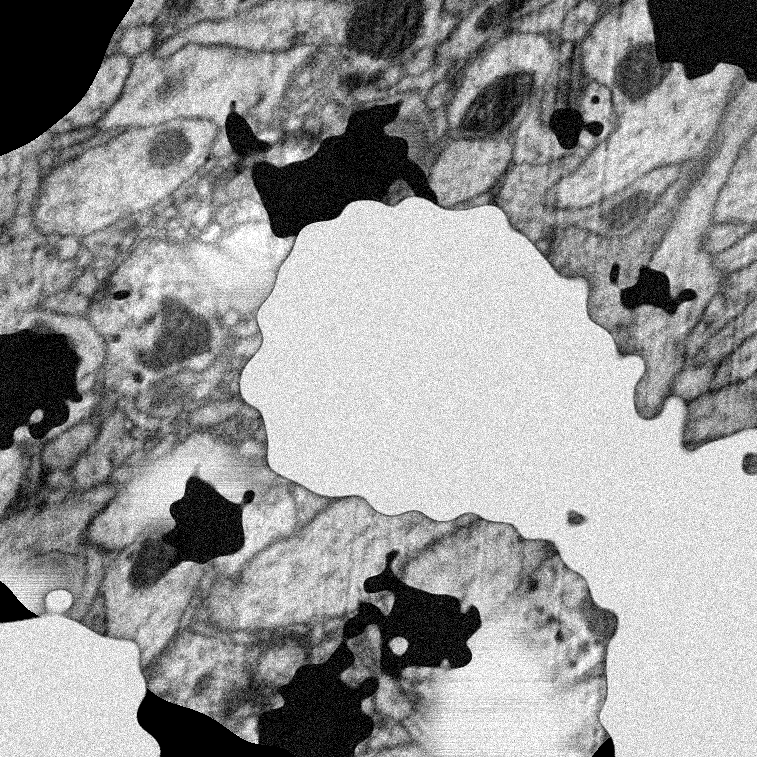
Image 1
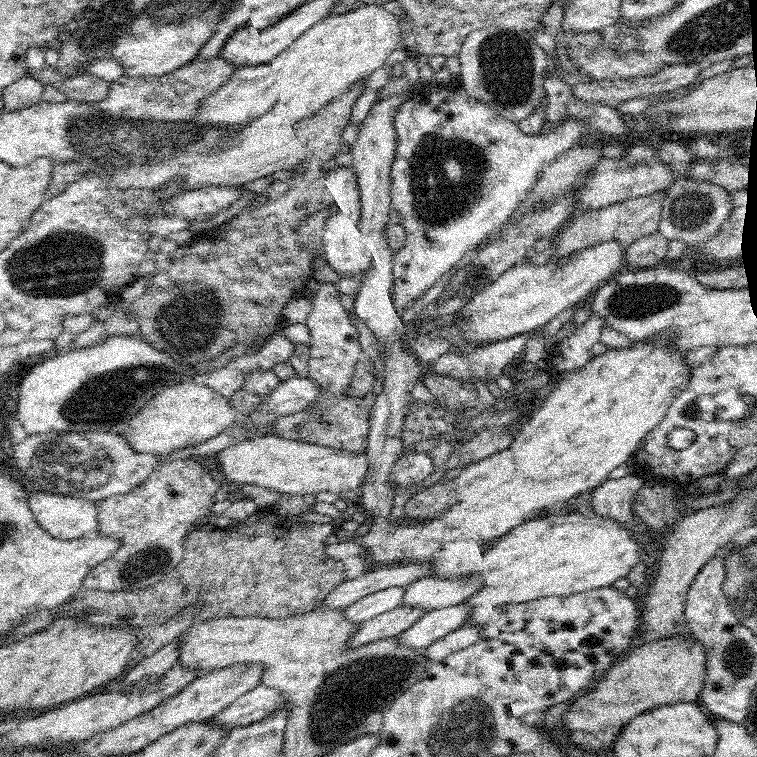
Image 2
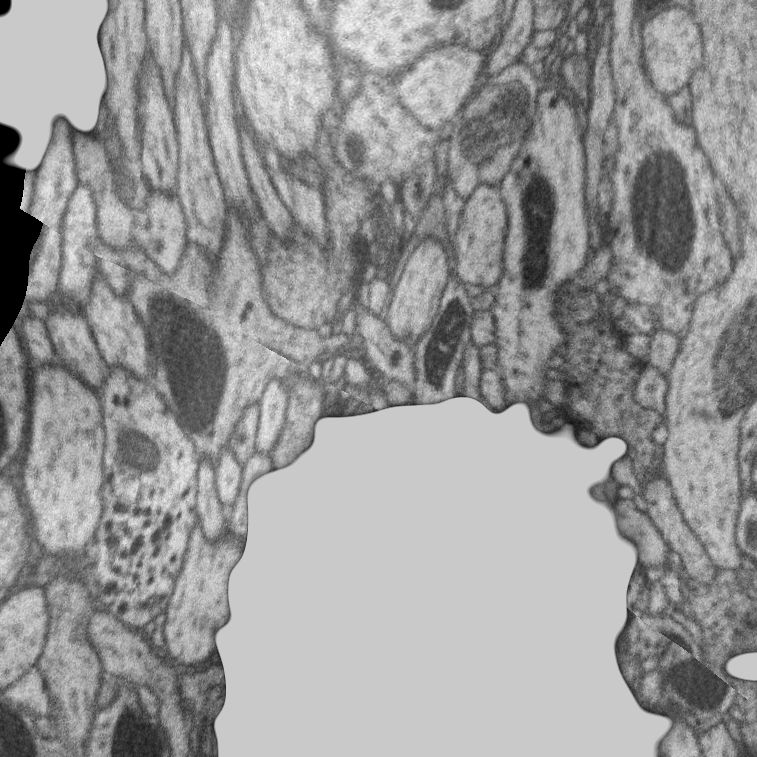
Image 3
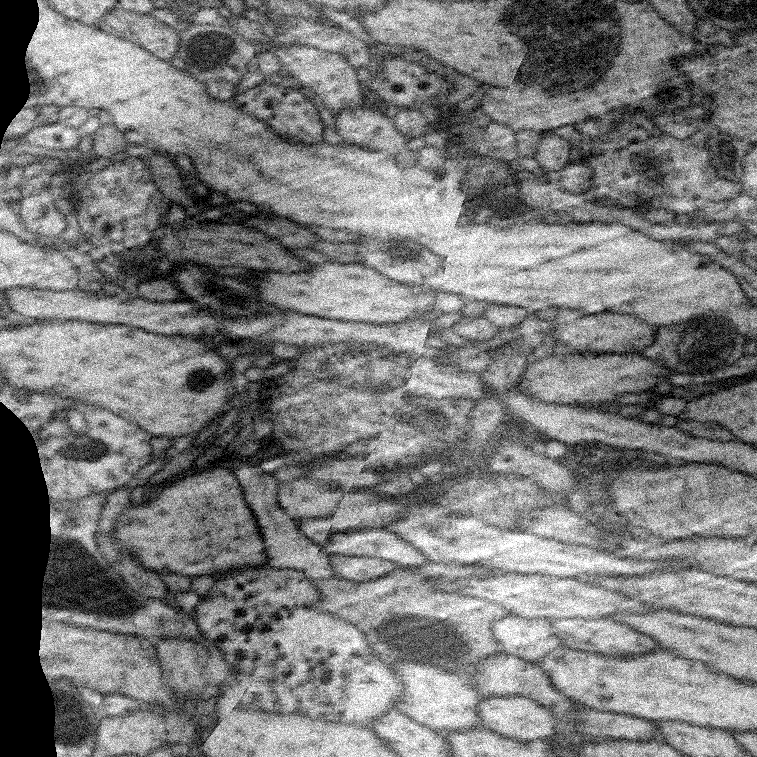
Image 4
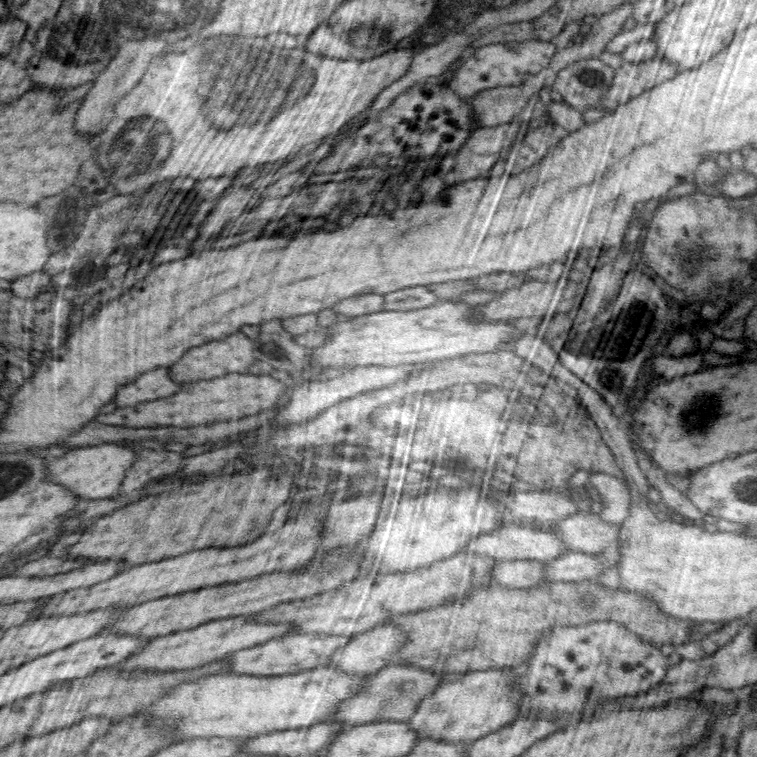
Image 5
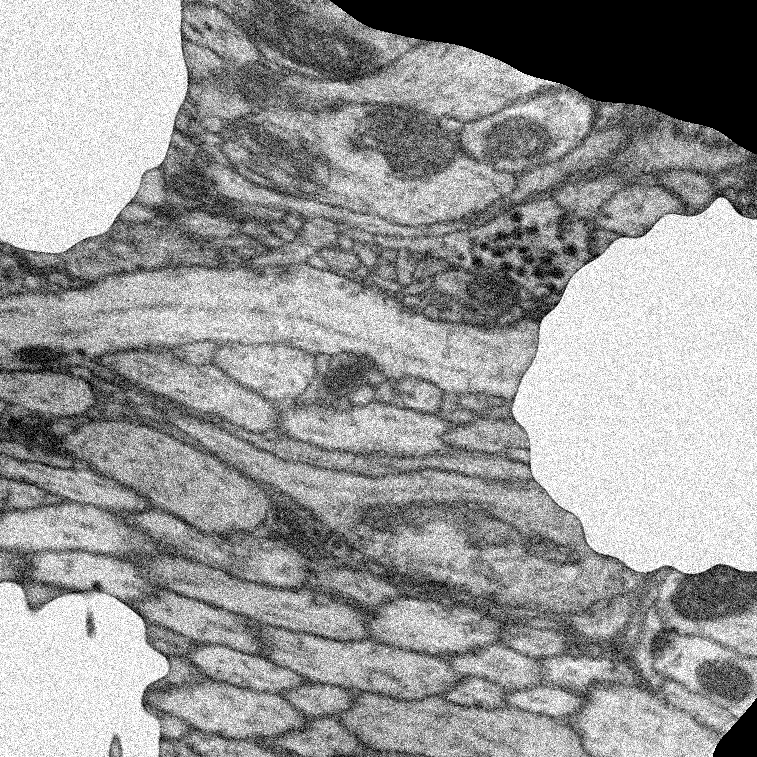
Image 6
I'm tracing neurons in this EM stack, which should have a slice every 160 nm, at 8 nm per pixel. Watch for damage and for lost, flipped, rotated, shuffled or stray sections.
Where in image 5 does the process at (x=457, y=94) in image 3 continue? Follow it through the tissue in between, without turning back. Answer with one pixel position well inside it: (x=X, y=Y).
(x=94, y=473)

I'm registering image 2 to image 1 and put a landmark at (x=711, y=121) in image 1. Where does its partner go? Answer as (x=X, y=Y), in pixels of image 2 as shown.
(x=26, y=603)

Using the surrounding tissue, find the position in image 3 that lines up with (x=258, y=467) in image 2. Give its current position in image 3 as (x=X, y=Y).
(x=421, y=284)

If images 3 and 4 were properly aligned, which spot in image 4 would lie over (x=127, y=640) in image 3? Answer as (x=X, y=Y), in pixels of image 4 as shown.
(x=175, y=616)

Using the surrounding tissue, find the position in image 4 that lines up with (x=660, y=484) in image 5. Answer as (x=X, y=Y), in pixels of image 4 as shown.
(x=179, y=436)

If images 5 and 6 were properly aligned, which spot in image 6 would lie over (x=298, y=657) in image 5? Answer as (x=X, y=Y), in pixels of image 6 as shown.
(x=216, y=666)

